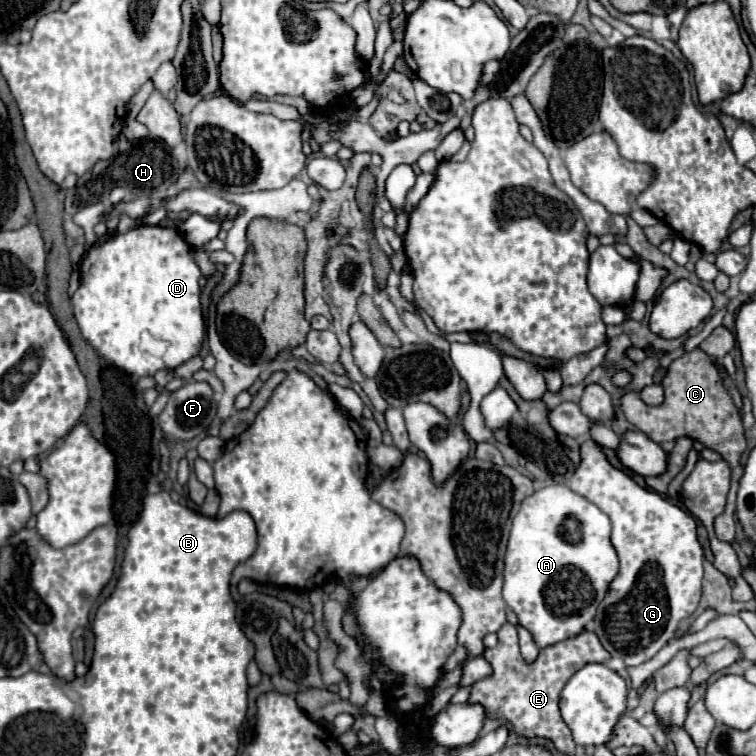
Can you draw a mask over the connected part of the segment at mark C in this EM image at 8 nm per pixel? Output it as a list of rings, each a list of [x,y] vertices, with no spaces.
[[[701,348],[685,352],[681,358],[671,362],[671,366],[667,368],[667,376],[663,378],[663,388],[665,388],[665,402],[661,406],[657,408],[647,406],[639,398],[639,392],[625,392],[621,398],[621,410],[625,418],[633,426],[637,426],[637,430],[647,434],[657,444],[665,440],[677,440],[681,436],[689,436],[721,454],[721,458],[731,468],[731,490],[727,496],[725,512],[715,520],[715,532],[719,540],[731,542],[735,538],[735,506],[737,506],[735,498],[737,498],[739,480],[743,476],[743,468],[739,460],[747,446],[739,408],[735,406],[727,386],[723,384],[715,360],[709,354],[705,354]]]

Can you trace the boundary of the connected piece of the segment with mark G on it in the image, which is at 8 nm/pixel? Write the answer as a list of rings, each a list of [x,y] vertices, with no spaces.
[[[591,438],[581,444],[581,464],[569,488],[611,518],[611,544],[619,556],[619,574],[599,604],[593,632],[613,658],[621,658],[625,666],[639,666],[673,640],[679,622],[699,606],[705,556],[697,540],[695,518],[617,470]]]

